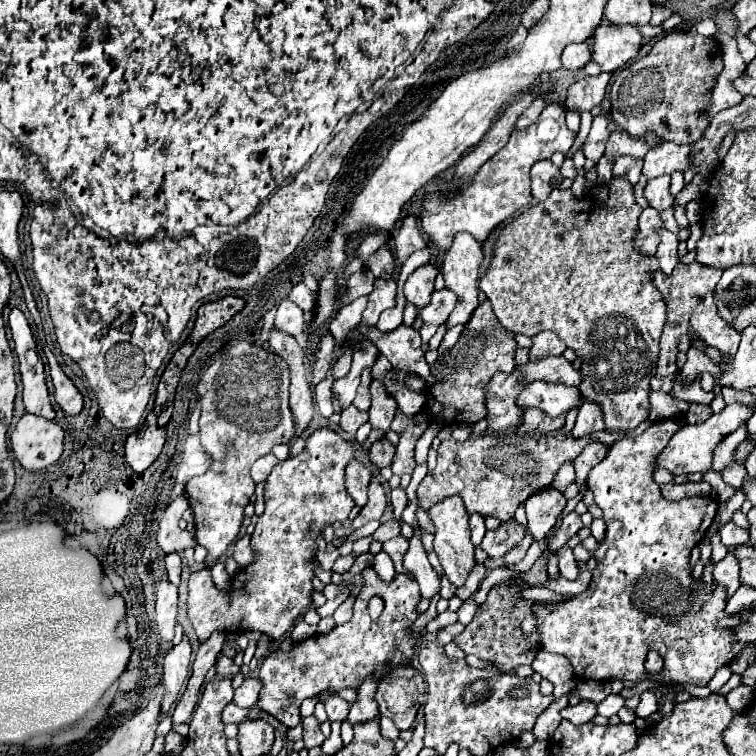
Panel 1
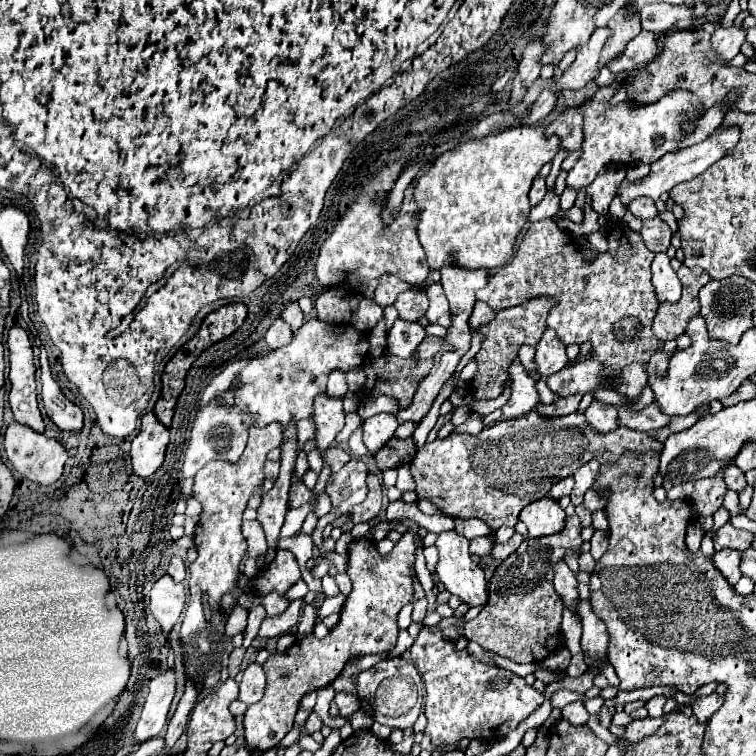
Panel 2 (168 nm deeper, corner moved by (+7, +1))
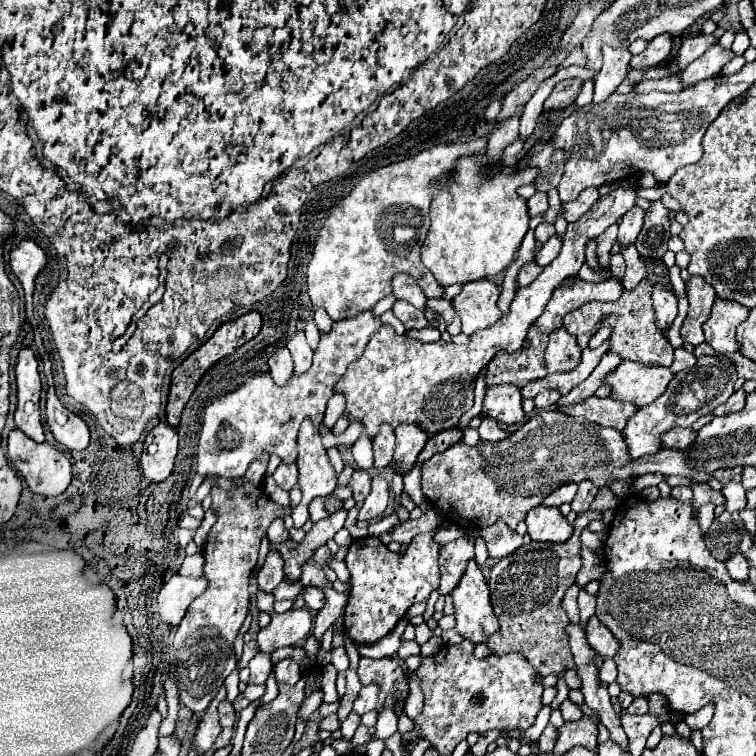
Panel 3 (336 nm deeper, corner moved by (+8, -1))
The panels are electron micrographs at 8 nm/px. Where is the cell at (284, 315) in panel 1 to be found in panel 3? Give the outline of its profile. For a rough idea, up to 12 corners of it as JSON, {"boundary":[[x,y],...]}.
{"boundary":[[279,347],[269,359],[269,371],[277,385],[293,375],[287,347]]}

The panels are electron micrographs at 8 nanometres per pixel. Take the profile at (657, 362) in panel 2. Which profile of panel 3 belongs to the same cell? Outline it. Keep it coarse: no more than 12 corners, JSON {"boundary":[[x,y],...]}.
{"boundary":[[683,347],[675,349],[675,361],[669,369],[679,373],[695,365],[695,355]]}

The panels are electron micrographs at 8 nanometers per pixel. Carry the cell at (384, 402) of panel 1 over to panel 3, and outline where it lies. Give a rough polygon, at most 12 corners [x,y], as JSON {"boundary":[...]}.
{"boundary":[[389,425],[373,441],[375,467],[391,465],[395,433]]}

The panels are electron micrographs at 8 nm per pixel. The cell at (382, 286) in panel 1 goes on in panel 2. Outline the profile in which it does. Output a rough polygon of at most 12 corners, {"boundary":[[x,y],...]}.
{"boundary":[[384,275],[372,301],[380,307],[394,305],[398,293],[414,285]]}

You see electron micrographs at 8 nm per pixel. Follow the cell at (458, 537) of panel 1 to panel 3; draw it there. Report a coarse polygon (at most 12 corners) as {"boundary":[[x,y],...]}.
{"boundary":[[475,559],[451,595],[455,627],[481,645],[499,623]]}

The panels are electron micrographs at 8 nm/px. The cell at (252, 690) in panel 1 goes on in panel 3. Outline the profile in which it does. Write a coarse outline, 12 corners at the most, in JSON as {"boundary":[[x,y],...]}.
{"boundary":[[259,651],[251,661],[251,683],[263,685],[271,655]]}

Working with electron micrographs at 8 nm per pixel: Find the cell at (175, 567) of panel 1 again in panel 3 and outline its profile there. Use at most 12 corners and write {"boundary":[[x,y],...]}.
{"boundary":[[201,553],[185,557],[179,573],[201,577],[205,557]]}

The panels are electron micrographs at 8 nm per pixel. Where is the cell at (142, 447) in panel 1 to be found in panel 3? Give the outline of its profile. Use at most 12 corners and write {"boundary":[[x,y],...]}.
{"boundary":[[159,423],[145,439],[141,467],[165,481],[175,467],[179,435]]}

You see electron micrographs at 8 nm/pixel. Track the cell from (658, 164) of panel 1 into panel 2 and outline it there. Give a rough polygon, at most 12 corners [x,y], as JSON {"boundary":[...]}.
{"boundary":[[708,109],[696,131],[678,143],[678,149],[692,146],[722,123],[724,113]]}

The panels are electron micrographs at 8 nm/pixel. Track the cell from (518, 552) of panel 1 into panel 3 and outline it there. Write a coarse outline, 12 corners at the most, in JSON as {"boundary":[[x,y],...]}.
{"boundary":[[503,521],[481,529],[489,555],[503,559],[523,537]]}

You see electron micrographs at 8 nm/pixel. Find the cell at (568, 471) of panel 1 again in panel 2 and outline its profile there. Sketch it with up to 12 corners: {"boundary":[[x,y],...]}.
{"boundary":[[560,479],[550,489],[550,497],[570,495],[574,479]]}

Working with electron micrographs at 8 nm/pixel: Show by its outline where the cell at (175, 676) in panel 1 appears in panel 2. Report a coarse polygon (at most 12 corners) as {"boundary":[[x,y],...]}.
{"boundary":[[174,669],[150,681],[136,741],[164,731],[174,697]]}

